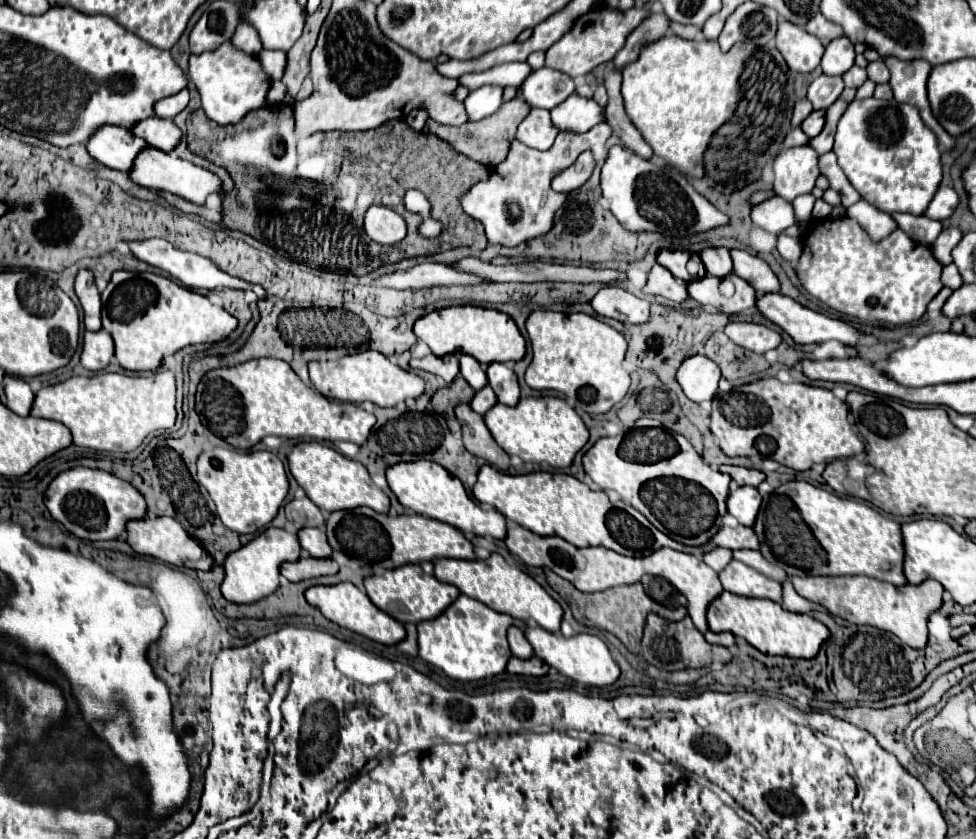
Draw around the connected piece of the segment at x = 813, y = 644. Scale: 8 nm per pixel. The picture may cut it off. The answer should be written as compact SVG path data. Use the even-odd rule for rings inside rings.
M732 593L718 595L708 607L708 627L712 631L730 631L736 637L746 639L752 647L766 655L786 655L812 659L820 645L828 639L828 629L820 621L804 613L792 613L782 609L780 603L770 599L746 599Z

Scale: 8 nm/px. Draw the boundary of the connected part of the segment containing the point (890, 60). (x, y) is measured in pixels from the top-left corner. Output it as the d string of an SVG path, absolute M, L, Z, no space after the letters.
M882 57L882 61L890 69L890 87L894 91L894 99L900 103L916 105L922 121L936 133L936 137L944 145L944 149L952 149L954 137L950 137L942 129L942 125L938 125L938 121L934 119L934 115L930 111L930 103L926 97L926 77L928 77L932 65L926 59L918 59L918 61L914 61L914 73L910 77L906 77L902 73L906 61L896 59L896 57Z

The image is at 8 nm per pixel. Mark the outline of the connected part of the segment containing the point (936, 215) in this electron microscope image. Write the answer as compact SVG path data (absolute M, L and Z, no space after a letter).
M940 187L940 189L934 193L934 197L932 197L928 209L924 211L924 215L930 217L930 219L942 221L942 219L946 219L946 217L950 217L950 215L954 213L956 205L958 205L958 195L956 195L956 191L954 191L952 187Z

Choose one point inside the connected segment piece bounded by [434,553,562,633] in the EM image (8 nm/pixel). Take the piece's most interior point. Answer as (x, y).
(505, 588)

